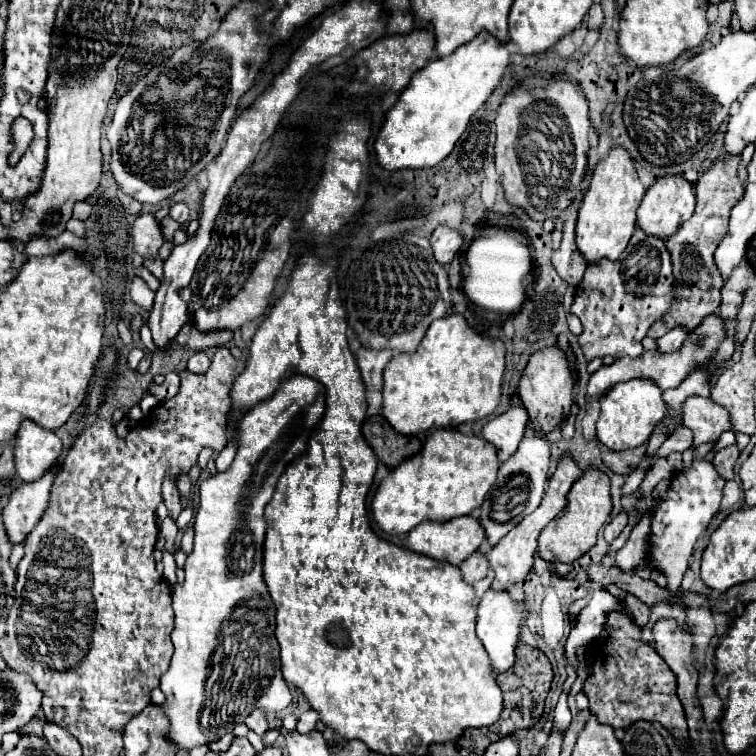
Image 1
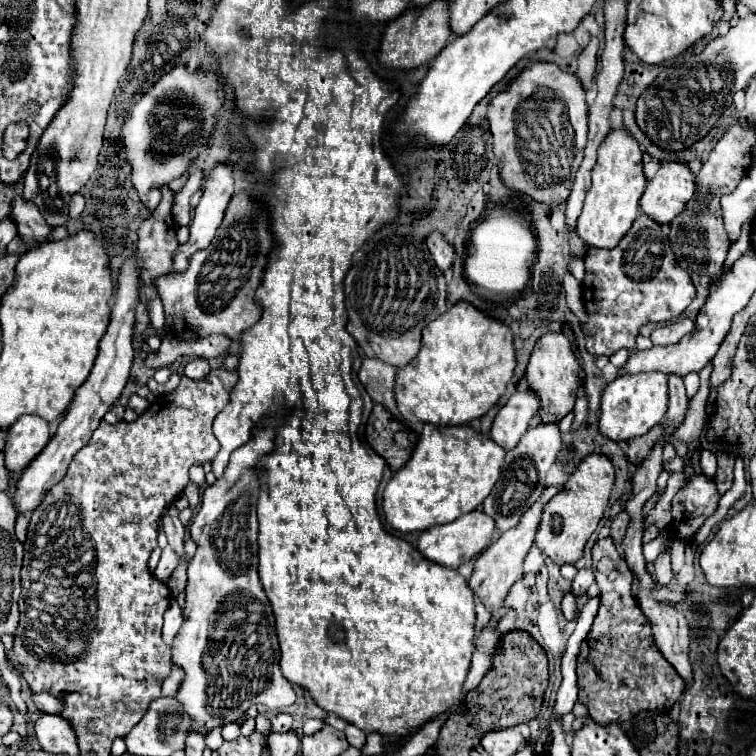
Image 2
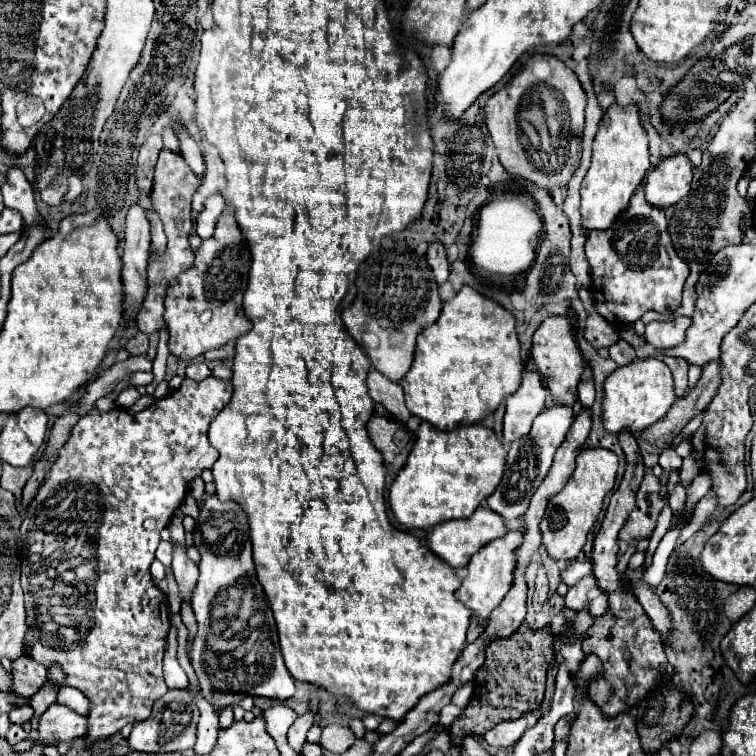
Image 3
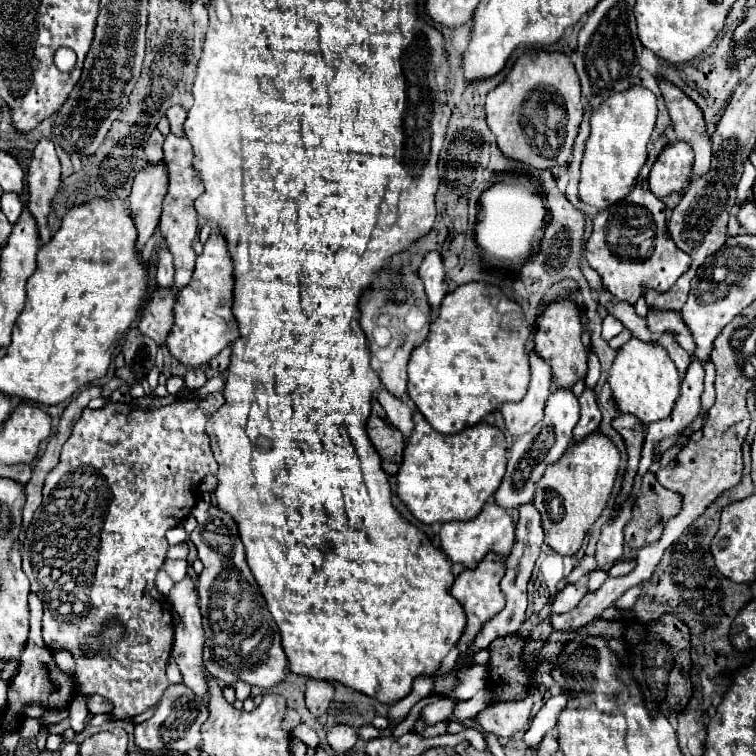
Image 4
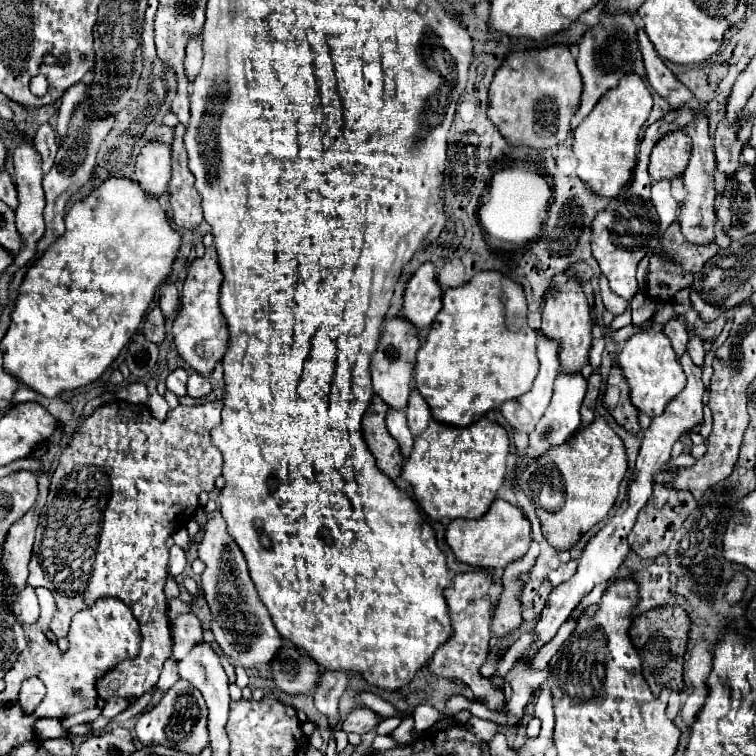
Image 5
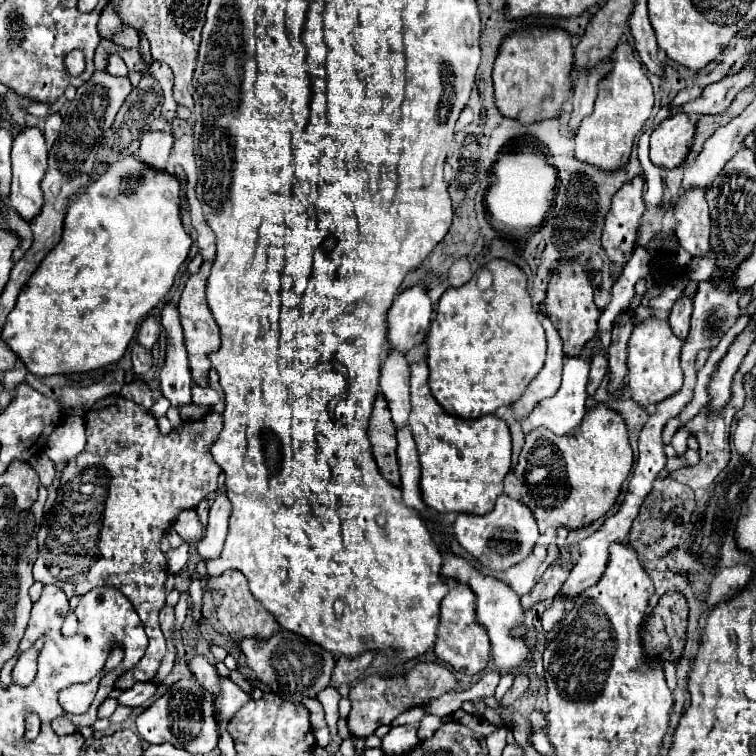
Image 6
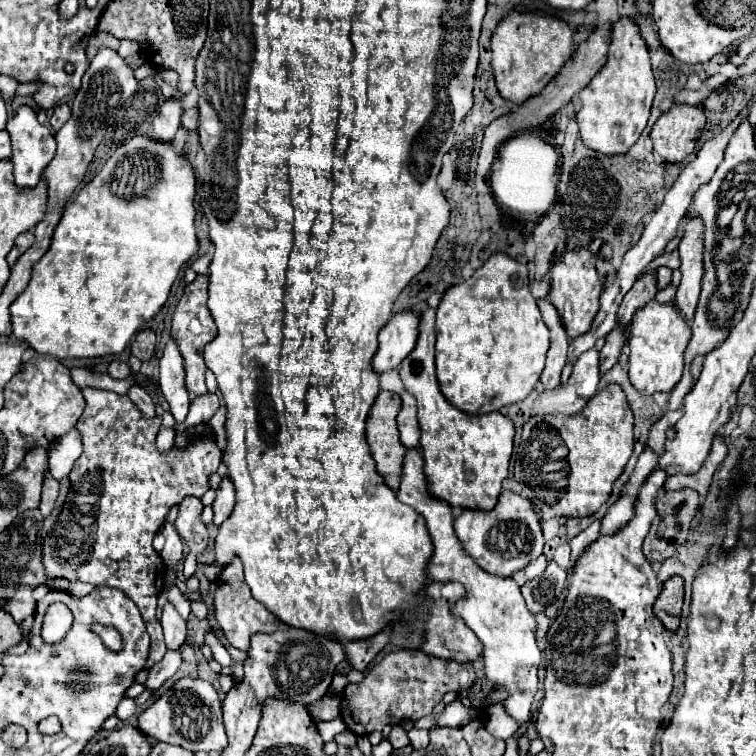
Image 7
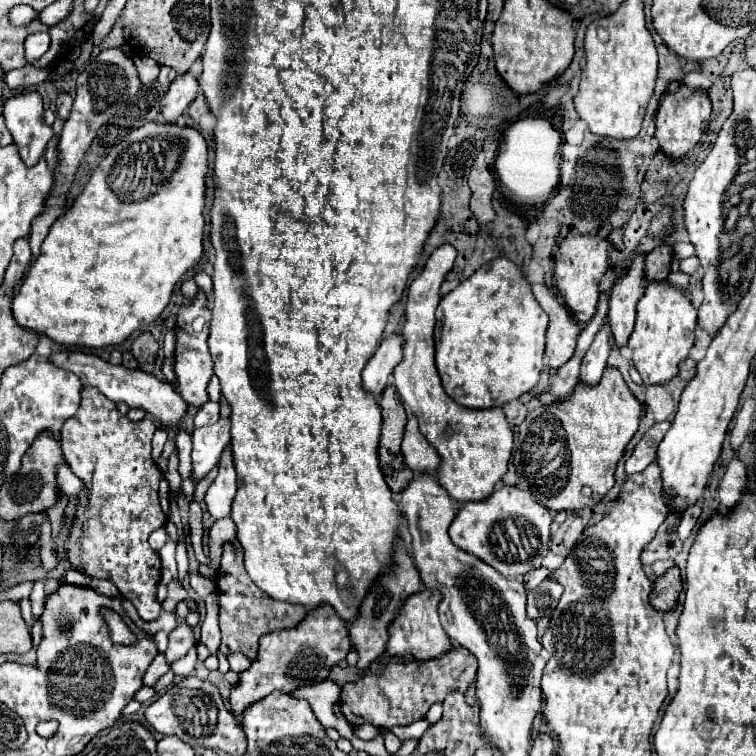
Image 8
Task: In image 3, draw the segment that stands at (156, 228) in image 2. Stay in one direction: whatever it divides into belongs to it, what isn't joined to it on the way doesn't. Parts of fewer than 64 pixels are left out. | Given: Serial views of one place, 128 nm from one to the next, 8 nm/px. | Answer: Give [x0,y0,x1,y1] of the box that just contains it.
[136,150,200,334]

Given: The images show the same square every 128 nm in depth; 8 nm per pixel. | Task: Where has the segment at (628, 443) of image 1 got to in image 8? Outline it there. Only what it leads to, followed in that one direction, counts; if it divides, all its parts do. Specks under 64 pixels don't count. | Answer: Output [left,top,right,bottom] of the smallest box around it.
[628,280,696,386]

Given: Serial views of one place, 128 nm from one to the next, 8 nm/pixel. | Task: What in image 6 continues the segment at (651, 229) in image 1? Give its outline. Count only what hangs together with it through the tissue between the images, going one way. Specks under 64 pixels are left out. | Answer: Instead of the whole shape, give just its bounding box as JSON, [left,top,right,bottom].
[650,114,696,168]

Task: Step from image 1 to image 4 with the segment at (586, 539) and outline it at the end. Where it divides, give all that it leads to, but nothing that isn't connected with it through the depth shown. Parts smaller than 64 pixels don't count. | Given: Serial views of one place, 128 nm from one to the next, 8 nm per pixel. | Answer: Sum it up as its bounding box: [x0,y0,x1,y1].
[534,432,620,556]

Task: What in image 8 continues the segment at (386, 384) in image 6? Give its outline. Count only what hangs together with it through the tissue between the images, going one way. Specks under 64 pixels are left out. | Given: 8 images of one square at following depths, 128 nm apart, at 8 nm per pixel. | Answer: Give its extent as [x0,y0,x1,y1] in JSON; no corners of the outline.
[402,416,440,474]

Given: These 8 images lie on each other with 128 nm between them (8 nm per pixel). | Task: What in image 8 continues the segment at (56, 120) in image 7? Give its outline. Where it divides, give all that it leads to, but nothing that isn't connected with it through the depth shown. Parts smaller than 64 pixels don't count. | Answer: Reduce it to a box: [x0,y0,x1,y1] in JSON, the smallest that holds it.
[56,94,72,120]

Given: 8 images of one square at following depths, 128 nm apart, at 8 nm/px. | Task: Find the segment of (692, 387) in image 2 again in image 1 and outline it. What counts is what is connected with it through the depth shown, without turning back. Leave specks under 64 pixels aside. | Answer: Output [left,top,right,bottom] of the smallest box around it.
[684,396,750,450]

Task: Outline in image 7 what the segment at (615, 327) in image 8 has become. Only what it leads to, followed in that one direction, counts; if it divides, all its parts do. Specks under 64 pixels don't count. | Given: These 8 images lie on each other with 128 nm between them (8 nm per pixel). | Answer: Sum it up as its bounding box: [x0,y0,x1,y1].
[600,328,626,374]

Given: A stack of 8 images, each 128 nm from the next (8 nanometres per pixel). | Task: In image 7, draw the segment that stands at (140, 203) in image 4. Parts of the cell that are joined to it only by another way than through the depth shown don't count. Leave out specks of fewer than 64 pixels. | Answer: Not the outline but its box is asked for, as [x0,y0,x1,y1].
[150,98,182,142]

